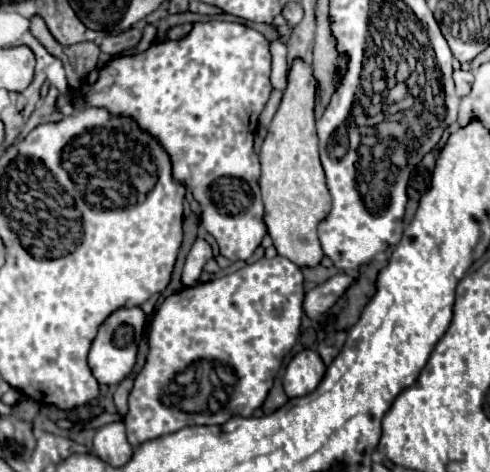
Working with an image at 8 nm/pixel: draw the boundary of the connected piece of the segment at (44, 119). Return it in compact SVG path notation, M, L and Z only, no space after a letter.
M50 87L48 95L44 97L42 107L38 107L38 109L30 115L30 119L26 121L26 125L24 125L22 133L18 135L18 139L24 139L34 127L38 127L38 125L42 125L42 123L58 123L58 121L64 119L64 115L62 115L60 111L56 111L56 107L54 107L56 97L58 97L58 89L56 89L56 87Z

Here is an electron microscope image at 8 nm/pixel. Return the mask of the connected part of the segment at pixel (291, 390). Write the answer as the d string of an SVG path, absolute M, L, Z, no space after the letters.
M304 349L292 357L284 373L284 391L288 397L308 395L318 387L326 373L326 365L312 349Z

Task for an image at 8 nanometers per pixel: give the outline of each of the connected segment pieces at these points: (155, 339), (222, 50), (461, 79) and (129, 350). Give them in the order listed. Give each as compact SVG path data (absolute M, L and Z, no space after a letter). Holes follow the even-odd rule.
M276 255L272 259L262 257L260 261L246 265L244 269L212 279L208 283L200 283L196 287L186 287L184 291L178 291L164 299L164 303L158 307L152 323L150 323L150 335L148 335L148 357L144 369L134 379L134 387L128 397L128 415L124 417L128 441L132 447L138 447L144 441L174 433L186 425L214 425L214 423L226 423L232 415L250 417L254 409L258 409L272 383L274 377L282 365L284 355L294 347L298 333L300 333L300 321L302 321L302 295L304 295L304 275L302 269ZM208 359L218 361L222 365L222 379L220 383L210 383L214 389L208 389L204 409L200 411L186 411L180 407L166 407L162 403L164 385L174 379L176 373L184 371L190 363Z
M232 21L194 23L192 31L178 41L158 41L138 55L110 59L94 83L82 83L82 95L90 107L102 107L110 115L130 117L164 147L172 161L172 177L188 187L200 203L202 227L216 239L220 253L230 261L248 259L266 235L264 205L260 197L260 165L254 155L258 117L270 97L270 51L268 39Z
M464 69L454 71L454 83L456 83L458 97L468 95L470 93L470 87L472 87L472 73L470 71L464 71Z
M122 307L114 311L98 329L98 335L92 341L90 353L88 353L88 365L92 369L92 375L102 385L118 385L128 373L132 371L136 363L136 351L138 343L142 339L146 315L140 307Z

